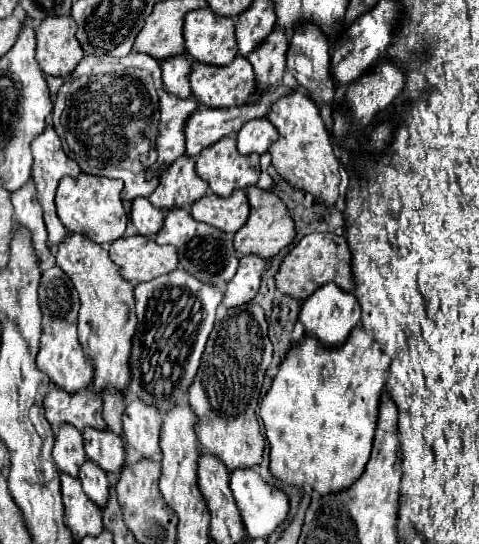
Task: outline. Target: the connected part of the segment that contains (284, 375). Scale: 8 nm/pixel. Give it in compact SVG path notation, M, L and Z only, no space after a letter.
M356 326L340 348L326 348L314 336L304 336L288 350L280 364L268 394L260 404L260 418L264 422L270 444L270 472L284 484L308 486L320 494L340 492L354 484L364 472L370 458L374 428L378 420L378 404L388 378L390 360L380 350L380 344L370 338L362 326Z

